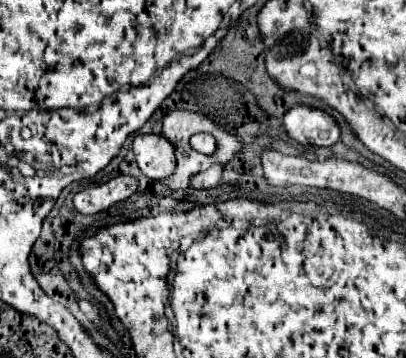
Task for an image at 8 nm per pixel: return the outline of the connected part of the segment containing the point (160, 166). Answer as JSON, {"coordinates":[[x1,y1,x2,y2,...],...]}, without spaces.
{"coordinates":[[138,135,132,149,138,167,146,177,158,181,176,171,174,149,162,135]]}

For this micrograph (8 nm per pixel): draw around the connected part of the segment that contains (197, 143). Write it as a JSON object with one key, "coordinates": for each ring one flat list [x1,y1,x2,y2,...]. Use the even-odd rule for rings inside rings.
{"coordinates":[[196,133,196,135,192,135,190,137,190,145,192,145,192,149,196,149,196,151,200,151,200,153,214,153,214,149,216,149,216,141,214,141,214,137,212,135,206,135,206,133]]}

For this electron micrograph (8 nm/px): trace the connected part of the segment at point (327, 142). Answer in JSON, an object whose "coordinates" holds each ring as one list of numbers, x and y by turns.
{"coordinates":[[294,105,284,115,284,127,288,135,302,145,330,147,340,139,338,121,322,111,308,105]]}

